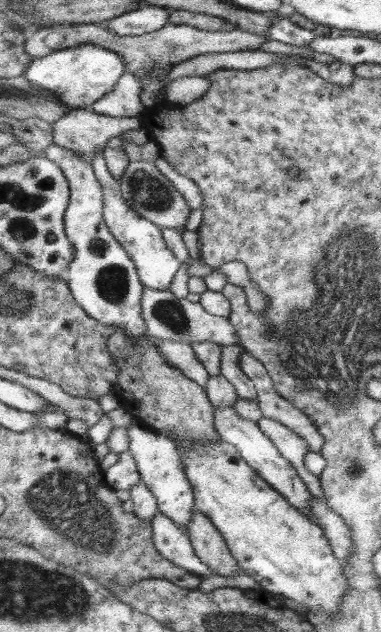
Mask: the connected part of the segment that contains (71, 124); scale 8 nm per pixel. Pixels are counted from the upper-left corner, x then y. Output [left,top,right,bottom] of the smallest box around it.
[52,108,142,165]

